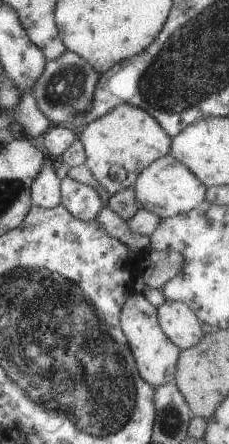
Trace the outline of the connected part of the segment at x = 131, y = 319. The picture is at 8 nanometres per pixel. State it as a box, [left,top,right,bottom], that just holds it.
[120,291,180,387]

